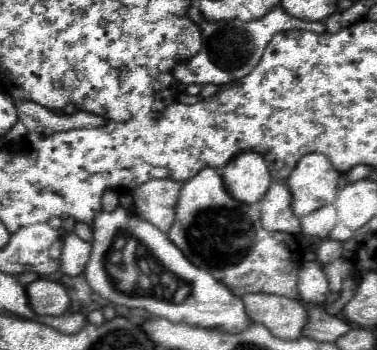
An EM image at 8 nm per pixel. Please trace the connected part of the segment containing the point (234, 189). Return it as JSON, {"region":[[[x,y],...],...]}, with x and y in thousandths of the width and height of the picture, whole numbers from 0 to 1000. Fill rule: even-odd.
{"region":[[[653,431],[610,454],[589,483],[599,546],[642,580],[679,580],[716,534],[716,489],[706,494],[706,460],[690,437]]]}

